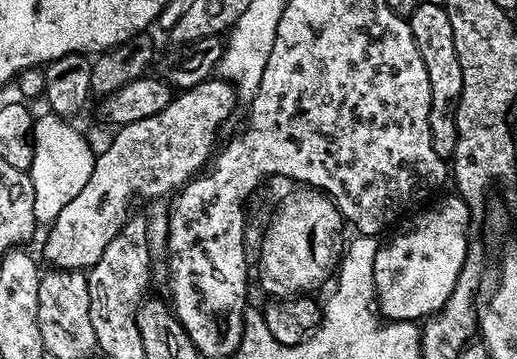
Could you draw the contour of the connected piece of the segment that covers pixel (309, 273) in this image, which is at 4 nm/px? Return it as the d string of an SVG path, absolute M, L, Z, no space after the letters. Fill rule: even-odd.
M299 188L280 202L260 242L260 286L268 296L304 296L333 277L342 258L340 233L346 229L340 209L327 194Z

